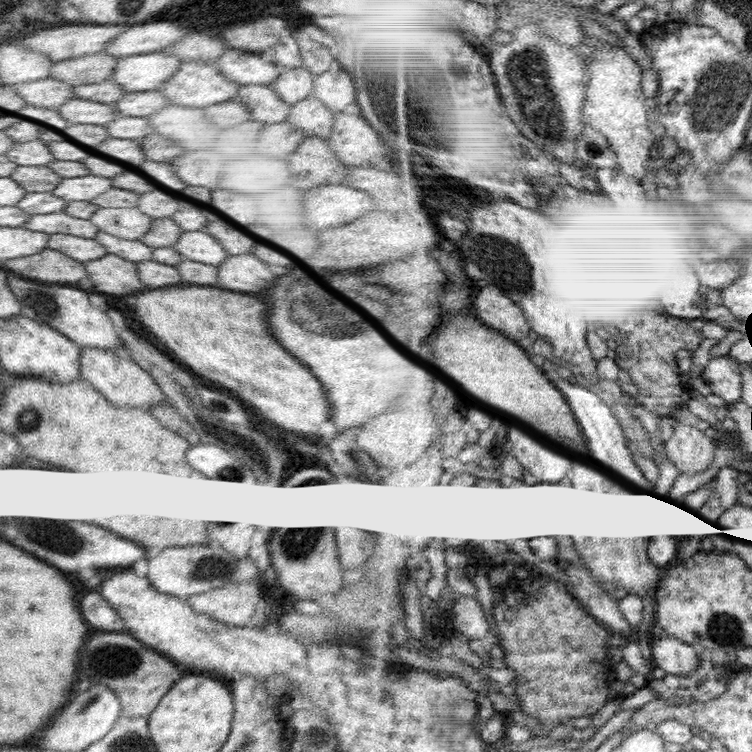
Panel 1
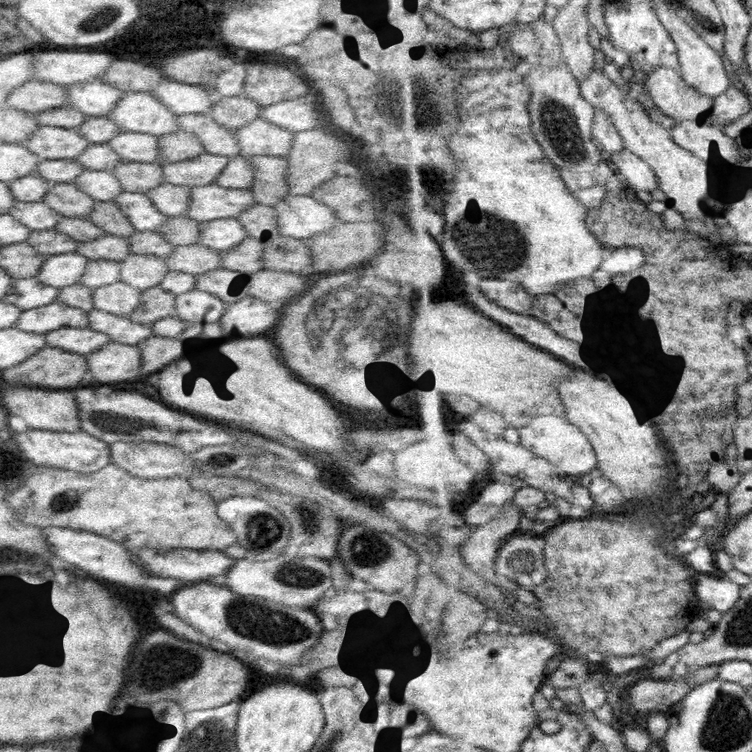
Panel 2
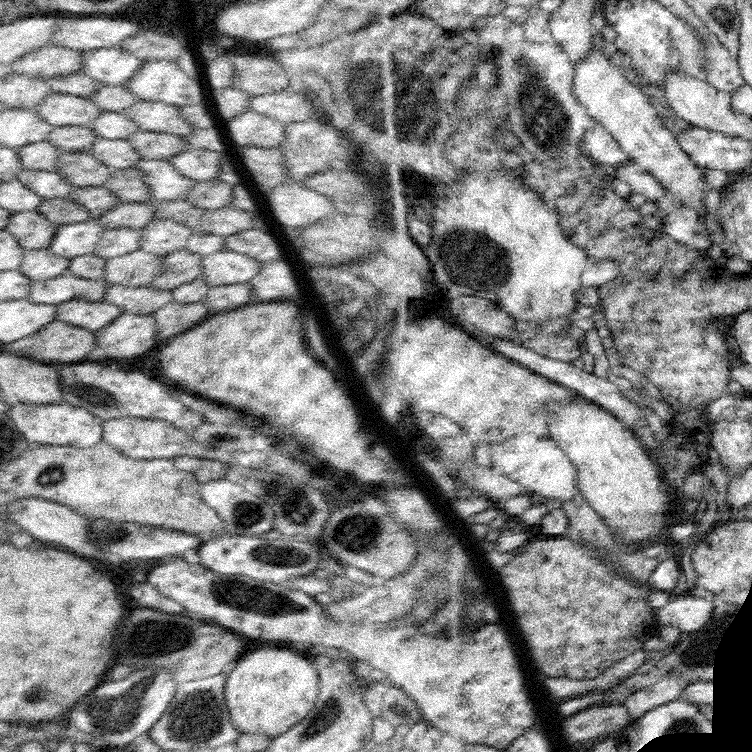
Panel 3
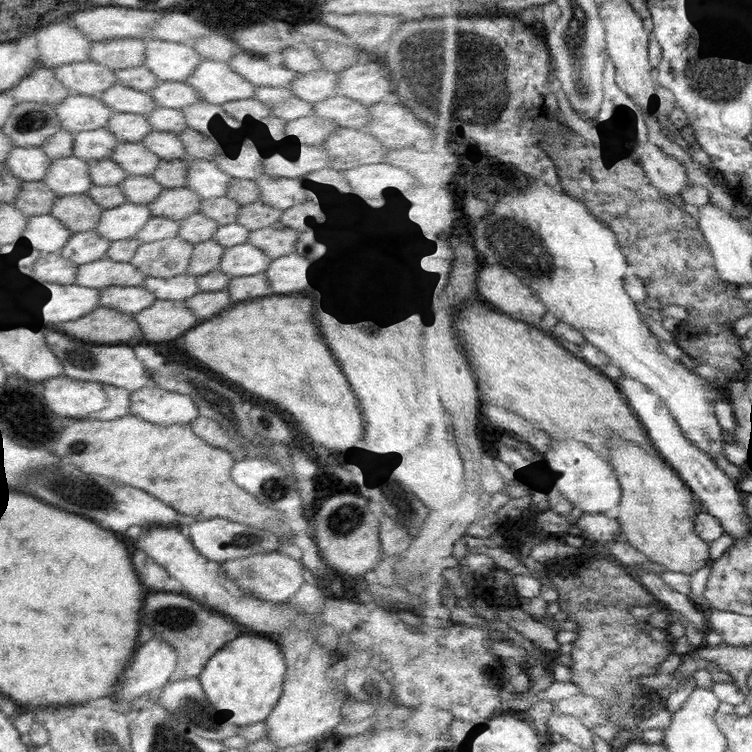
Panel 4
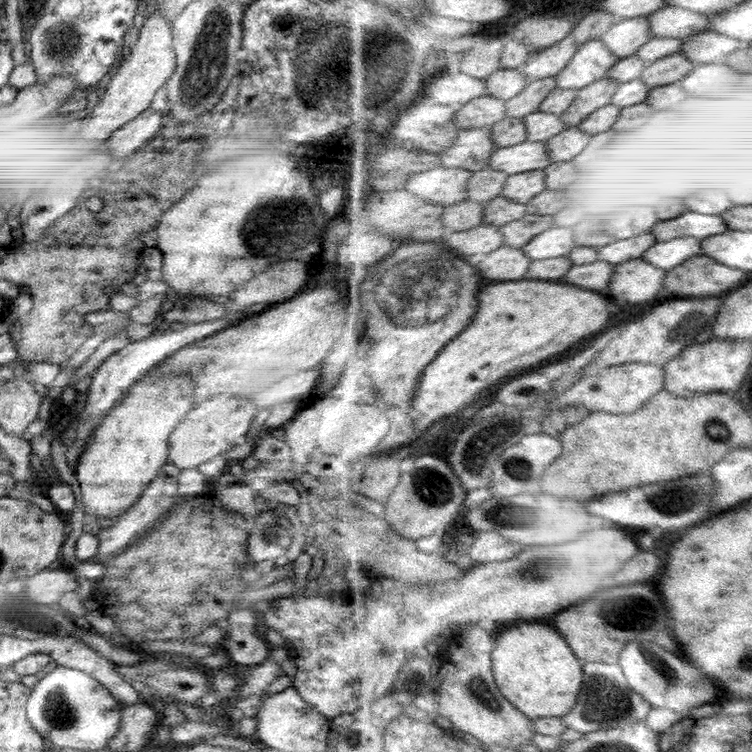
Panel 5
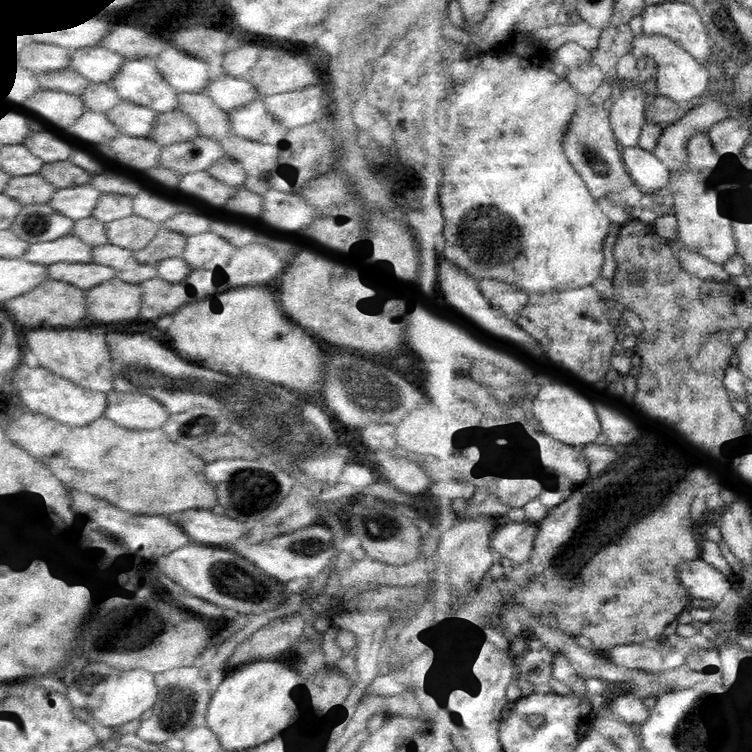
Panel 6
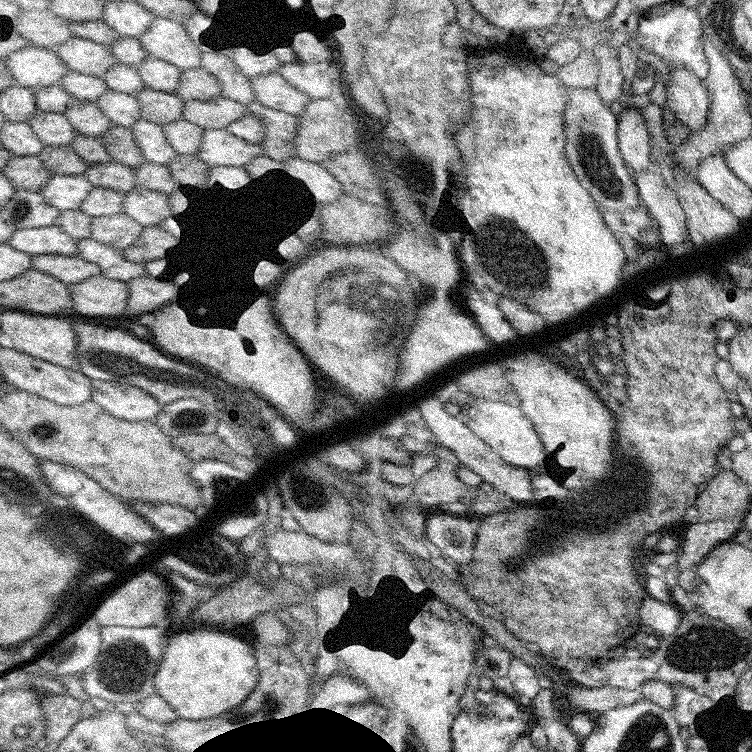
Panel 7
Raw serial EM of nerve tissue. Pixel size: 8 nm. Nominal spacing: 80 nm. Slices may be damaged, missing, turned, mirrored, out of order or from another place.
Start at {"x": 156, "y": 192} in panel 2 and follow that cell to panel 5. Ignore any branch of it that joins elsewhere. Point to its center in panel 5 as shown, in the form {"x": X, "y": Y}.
{"x": 569, "y": 144}

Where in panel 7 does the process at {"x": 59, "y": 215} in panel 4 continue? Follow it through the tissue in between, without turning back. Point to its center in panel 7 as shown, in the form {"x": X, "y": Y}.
{"x": 25, "y": 173}

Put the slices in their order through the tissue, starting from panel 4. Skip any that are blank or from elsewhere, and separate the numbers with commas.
4, 1, 5, 3, 2, 7, 6

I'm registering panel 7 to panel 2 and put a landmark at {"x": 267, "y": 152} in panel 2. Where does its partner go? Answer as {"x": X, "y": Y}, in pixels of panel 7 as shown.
{"x": 292, "y": 113}

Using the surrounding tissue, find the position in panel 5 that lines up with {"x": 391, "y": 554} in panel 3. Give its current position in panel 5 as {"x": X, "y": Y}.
{"x": 402, "y": 514}

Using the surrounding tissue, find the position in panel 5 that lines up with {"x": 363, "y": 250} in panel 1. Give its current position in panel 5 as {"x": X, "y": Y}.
{"x": 399, "y": 227}

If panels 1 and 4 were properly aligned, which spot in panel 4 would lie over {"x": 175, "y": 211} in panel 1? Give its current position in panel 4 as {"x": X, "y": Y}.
{"x": 206, "y": 230}

